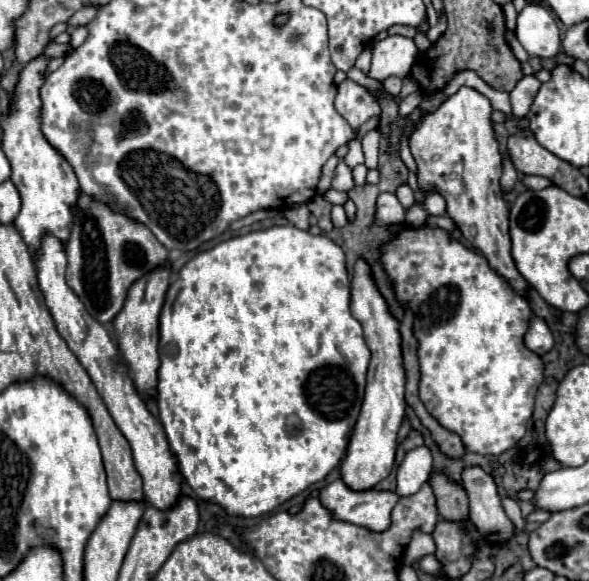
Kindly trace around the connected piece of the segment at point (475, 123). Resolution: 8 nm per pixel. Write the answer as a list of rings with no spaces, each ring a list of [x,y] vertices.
[[[461,87],[455,95],[447,97],[435,111],[425,113],[421,121],[417,123],[417,129],[409,137],[409,147],[413,153],[413,159],[417,163],[417,185],[421,193],[431,193],[437,191],[445,197],[447,207],[449,207],[449,217],[457,223],[461,229],[463,237],[479,249],[489,265],[505,277],[513,289],[521,295],[527,295],[527,283],[519,275],[513,257],[511,257],[511,239],[509,239],[509,207],[501,195],[499,189],[499,179],[503,173],[503,157],[499,151],[499,141],[495,137],[493,121],[491,121],[493,107],[485,95],[481,95],[477,89],[471,87]]]

